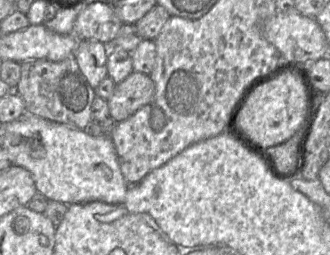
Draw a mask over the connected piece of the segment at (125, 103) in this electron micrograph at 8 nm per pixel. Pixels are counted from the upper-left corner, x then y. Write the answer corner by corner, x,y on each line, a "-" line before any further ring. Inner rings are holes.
133,71
126,79
116,84
112,96
107,100
110,117
116,122
127,119
149,104
154,92
155,87
150,76

